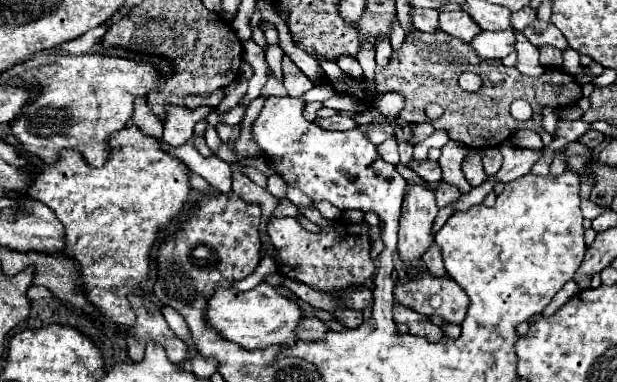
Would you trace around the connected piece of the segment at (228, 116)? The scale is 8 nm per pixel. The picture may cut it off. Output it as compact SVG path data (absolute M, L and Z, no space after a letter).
M236 105L236 107L228 109L226 113L216 113L216 115L212 115L212 119L214 119L216 123L236 125L236 123L240 123L240 121L244 119L244 113L246 113L246 107L244 107L244 105Z

